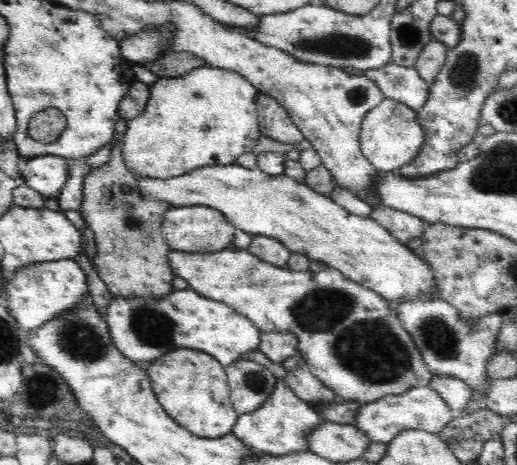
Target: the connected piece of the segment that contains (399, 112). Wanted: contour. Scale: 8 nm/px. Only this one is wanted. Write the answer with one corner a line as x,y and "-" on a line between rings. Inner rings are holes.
384,98
384,101
366,114
361,125
360,148
362,156
377,171
399,171
418,156
425,141
425,132
418,123
416,111
404,103

